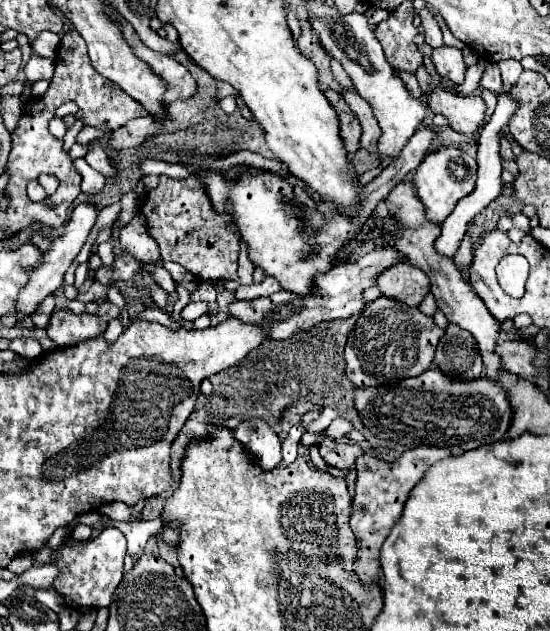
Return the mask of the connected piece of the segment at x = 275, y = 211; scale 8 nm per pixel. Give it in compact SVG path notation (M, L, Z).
M421 126L411 136L399 158L383 168L381 174L363 188L361 208L357 210L357 216L345 216L345 212L337 208L337 204L313 204L311 196L299 182L285 180L269 172L253 176L251 170L247 170L233 182L225 180L225 176L215 170L203 170L197 176L207 184L207 194L219 212L223 212L223 206L231 202L233 222L239 226L239 234L249 246L251 262L263 268L267 276L273 276L283 290L309 292L309 280L313 280L317 272L327 272L335 266L335 256L339 248L363 228L363 224L375 212L377 204L389 194L393 184L401 182L401 178L405 178L411 170L419 166L427 148L433 144L433 138L435 132L425 130L425 126Z

